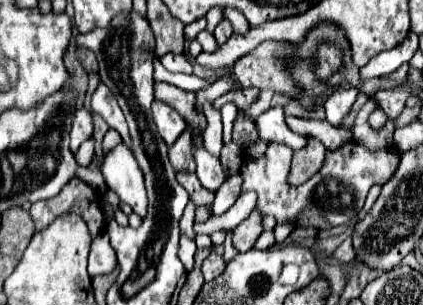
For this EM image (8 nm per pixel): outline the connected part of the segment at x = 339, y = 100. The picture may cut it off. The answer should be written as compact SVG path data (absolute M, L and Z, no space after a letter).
M349 87L345 91L335 91L327 103L325 103L325 111L327 111L327 121L331 125L341 125L341 121L349 115L353 103L357 101L359 89L357 87Z

